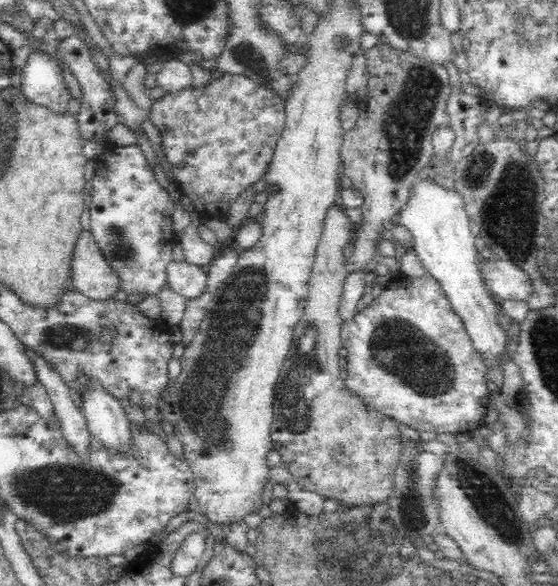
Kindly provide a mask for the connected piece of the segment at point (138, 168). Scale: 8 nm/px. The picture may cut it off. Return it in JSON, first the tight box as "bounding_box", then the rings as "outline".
{"bounding_box":[89,143,178,297],"outline":[[[135,143],[131,145],[108,145],[103,149],[103,152],[95,156],[95,175],[93,179],[89,182],[89,186],[93,185],[93,193],[91,194],[91,207],[89,207],[89,231],[92,233],[92,236],[95,238],[97,248],[99,249],[99,254],[103,257],[105,264],[107,264],[107,269],[111,274],[115,274],[117,278],[117,291],[125,293],[125,295],[139,295],[139,297],[145,297],[145,295],[155,295],[157,292],[166,289],[166,279],[165,279],[165,267],[167,263],[170,263],[173,260],[172,257],[172,247],[178,241],[176,238],[177,235],[173,231],[173,219],[172,219],[172,196],[174,192],[165,191],[160,187],[159,183],[154,178],[152,170],[143,156],[143,152],[140,148],[135,146]]]}

